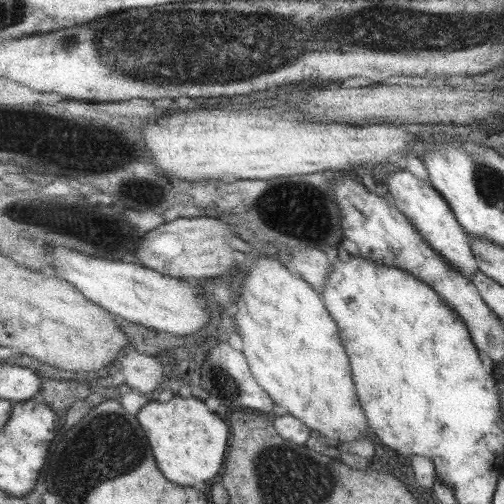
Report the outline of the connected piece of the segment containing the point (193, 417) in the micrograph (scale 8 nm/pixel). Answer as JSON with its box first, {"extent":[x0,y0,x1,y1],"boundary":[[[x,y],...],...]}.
{"extent":[137,395,231,486],"boundary":[[[176,395],[166,403],[148,402],[138,413],[137,419],[146,430],[160,472],[170,482],[180,486],[196,486],[212,480],[222,470],[231,430],[224,422],[224,416],[208,410],[205,401],[190,395],[188,398]]]}

